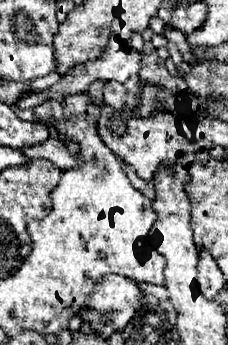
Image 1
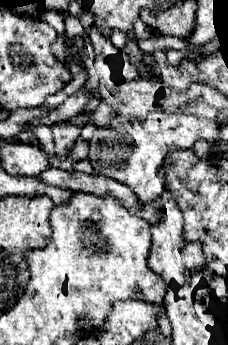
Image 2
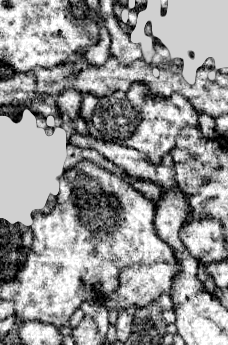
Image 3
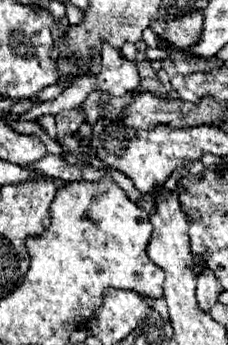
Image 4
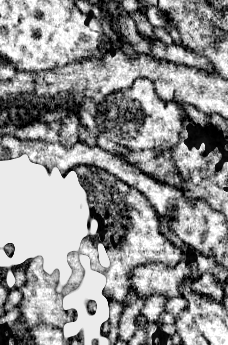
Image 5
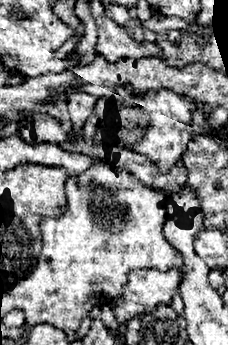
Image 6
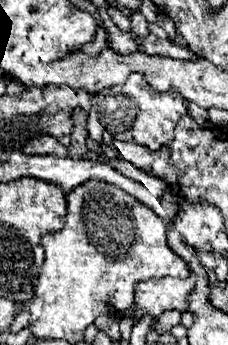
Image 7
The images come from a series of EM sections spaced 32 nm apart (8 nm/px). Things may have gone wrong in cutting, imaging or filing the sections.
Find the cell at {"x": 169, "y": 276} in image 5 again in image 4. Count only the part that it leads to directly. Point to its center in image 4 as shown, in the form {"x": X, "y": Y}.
{"x": 125, "y": 309}

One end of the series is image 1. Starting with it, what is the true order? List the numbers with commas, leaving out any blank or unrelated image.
1, 4, 2, 6, 3, 7, 5

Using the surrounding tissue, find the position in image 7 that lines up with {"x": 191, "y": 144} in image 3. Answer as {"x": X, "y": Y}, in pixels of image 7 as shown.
{"x": 187, "y": 137}

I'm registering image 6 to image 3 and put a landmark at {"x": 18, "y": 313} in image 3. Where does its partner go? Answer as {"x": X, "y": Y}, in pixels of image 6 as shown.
{"x": 29, "y": 318}

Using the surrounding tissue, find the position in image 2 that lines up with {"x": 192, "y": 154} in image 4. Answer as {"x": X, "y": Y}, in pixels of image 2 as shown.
{"x": 184, "y": 145}

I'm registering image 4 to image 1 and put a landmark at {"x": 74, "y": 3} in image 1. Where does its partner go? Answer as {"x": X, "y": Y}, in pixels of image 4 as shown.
{"x": 68, "y": 17}

